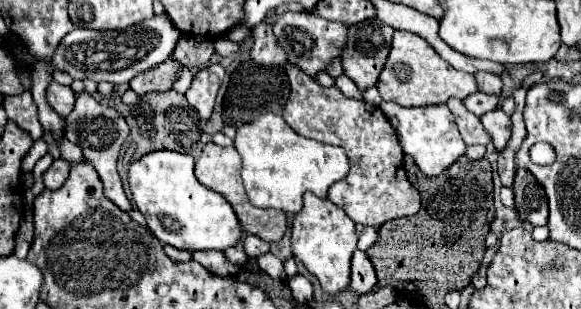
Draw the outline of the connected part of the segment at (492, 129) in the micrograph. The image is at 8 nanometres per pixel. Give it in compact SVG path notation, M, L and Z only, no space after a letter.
M495 108L495 110L487 112L487 114L483 114L479 120L481 120L483 128L491 134L495 150L503 150L503 146L507 144L507 140L511 136L511 120L509 120L509 116L501 108Z

